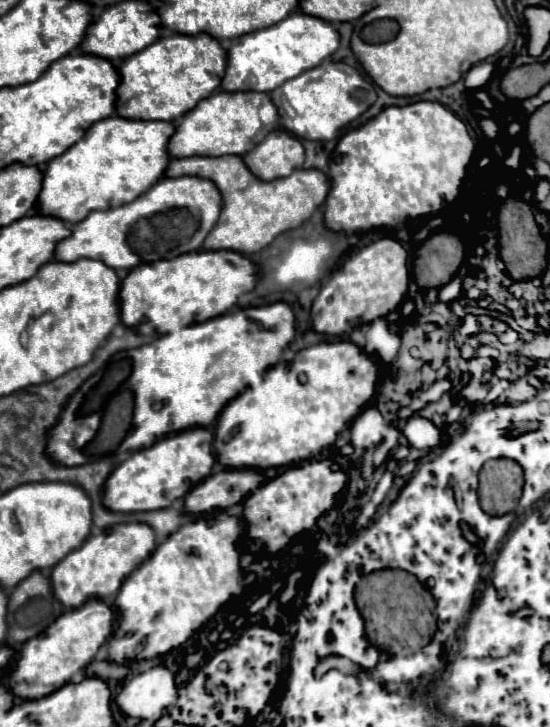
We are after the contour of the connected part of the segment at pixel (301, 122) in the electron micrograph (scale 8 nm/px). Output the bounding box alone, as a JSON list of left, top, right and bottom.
[271,61,377,141]

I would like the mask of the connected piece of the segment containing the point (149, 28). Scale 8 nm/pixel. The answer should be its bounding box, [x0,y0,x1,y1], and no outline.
[79,1,159,63]

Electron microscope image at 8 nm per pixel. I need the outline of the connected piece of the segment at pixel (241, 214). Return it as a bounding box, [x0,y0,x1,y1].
[165,155,327,255]

